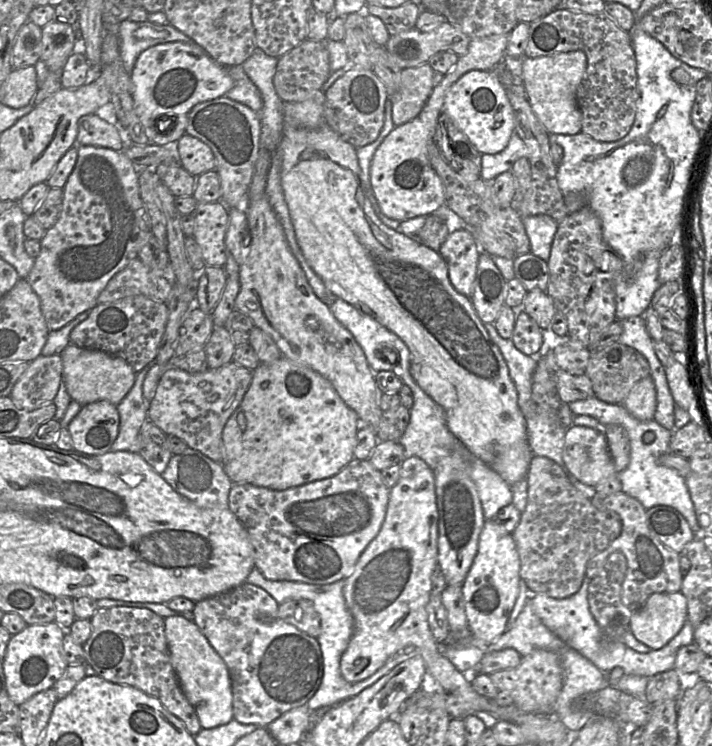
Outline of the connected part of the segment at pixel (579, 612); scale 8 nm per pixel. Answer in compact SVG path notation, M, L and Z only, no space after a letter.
M585 576L580 589L572 596L557 599L539 593L531 593L531 605L534 613L547 628L557 635L567 645L591 661L603 673L609 673L620 667L625 674L651 677L655 674L675 668L677 651L694 642L694 628L686 620L680 632L667 645L659 650L640 653L625 645L621 641L612 641L605 637L594 617L588 603L588 587L590 579Z

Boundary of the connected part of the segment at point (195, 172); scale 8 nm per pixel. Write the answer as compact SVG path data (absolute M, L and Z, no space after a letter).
M186 133L177 142L179 164L189 174L197 178L216 169L215 156L206 143Z

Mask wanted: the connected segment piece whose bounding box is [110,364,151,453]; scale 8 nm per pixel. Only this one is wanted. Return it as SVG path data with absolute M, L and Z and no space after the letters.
M151 365L145 366L136 374L133 387L117 405L120 416L119 432L110 451L129 451L139 453L141 449L140 432L148 420L148 404L143 397L143 383Z

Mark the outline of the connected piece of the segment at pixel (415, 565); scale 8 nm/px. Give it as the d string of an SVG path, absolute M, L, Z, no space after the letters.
M419 457L405 458L400 464L397 483L390 489L385 518L376 537L361 553L350 575L344 579L343 595L347 608L353 617L353 633L341 656L340 672L349 683L356 683L373 675L395 653L407 645L414 645L416 651L406 659L421 654L429 672L441 688L460 696L474 705L474 710L489 713L494 699L477 693L472 684L454 665L442 655L442 646L436 642L428 624L427 604L431 595L431 575L438 566L438 510L436 504L435 479L433 471Z

